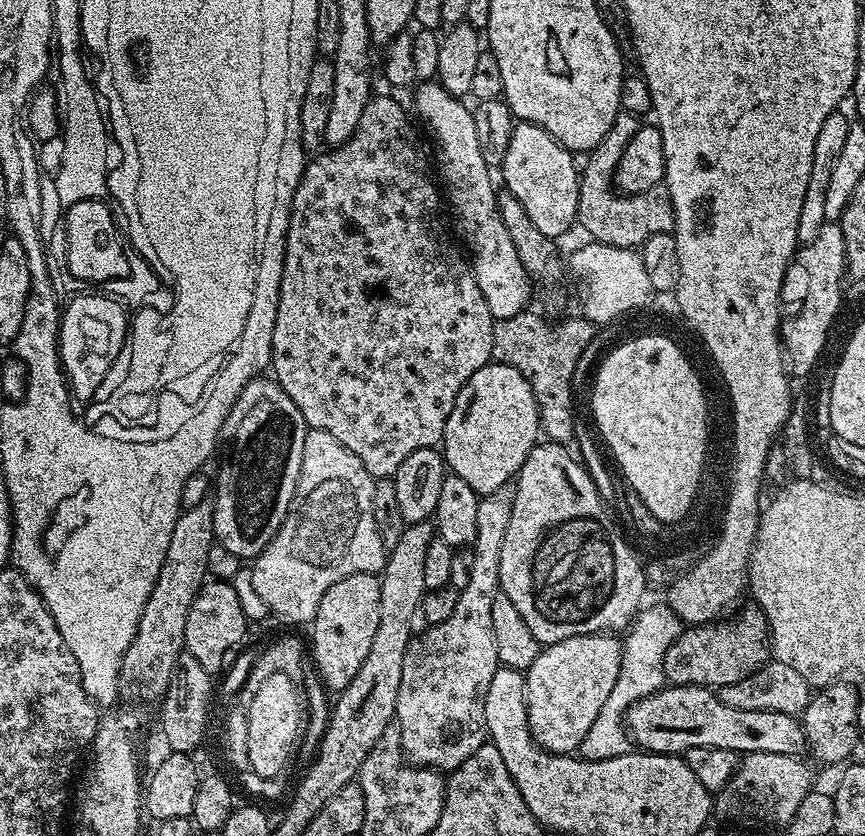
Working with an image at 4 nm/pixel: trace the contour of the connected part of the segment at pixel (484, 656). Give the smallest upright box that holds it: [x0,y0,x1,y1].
[395,483,516,773]

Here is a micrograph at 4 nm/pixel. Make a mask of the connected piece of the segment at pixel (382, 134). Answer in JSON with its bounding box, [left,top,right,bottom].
[270,94,494,478]

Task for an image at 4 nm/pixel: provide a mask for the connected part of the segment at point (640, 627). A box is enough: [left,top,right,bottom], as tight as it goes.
[578,603,682,760]

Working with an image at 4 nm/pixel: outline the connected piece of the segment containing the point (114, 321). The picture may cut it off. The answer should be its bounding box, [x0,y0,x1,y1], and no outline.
[60,292,128,399]

